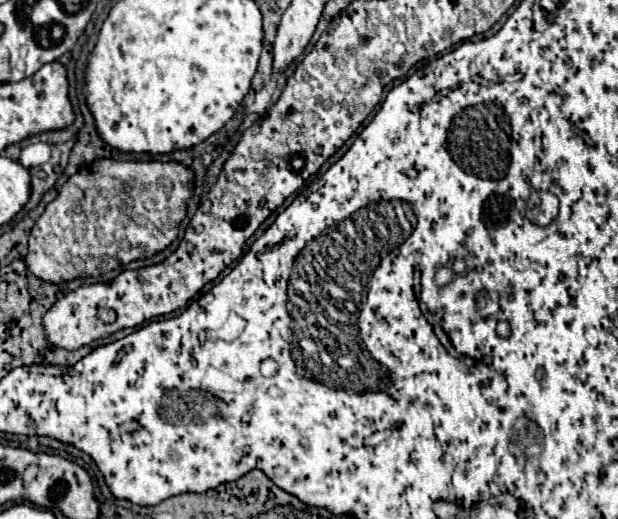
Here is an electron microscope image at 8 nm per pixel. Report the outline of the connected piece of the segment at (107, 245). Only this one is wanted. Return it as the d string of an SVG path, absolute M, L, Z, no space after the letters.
M101 158L73 174L59 196L47 204L41 218L31 228L29 252L25 256L25 266L43 282L63 284L75 278L101 276L133 260L145 260L163 252L179 234L179 224L187 214L187 204L193 196L193 170L181 162L141 162L125 160L117 162L111 158Z

